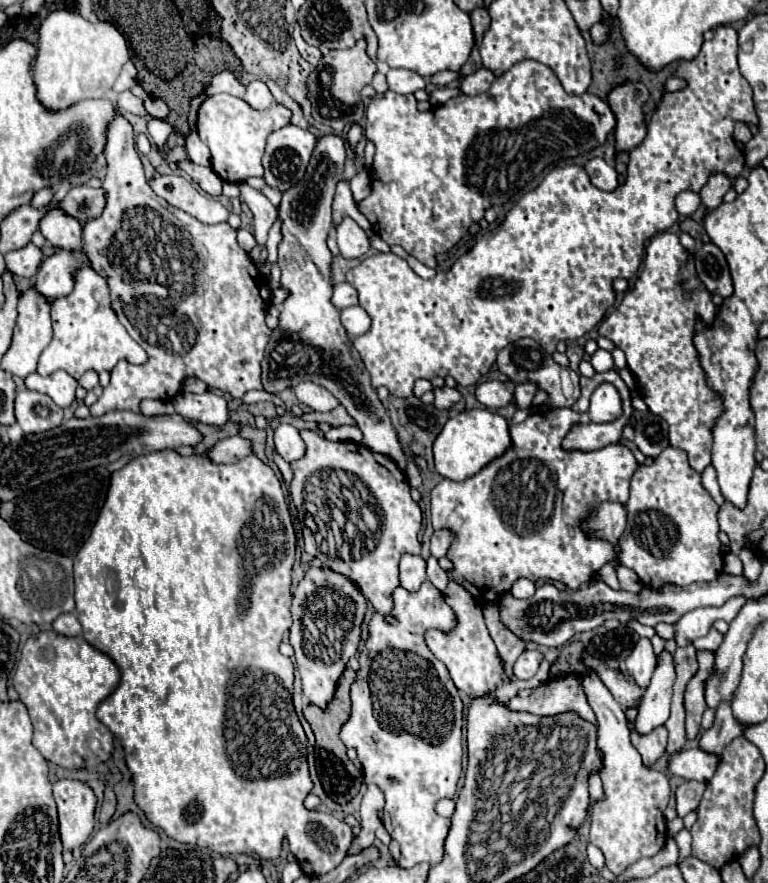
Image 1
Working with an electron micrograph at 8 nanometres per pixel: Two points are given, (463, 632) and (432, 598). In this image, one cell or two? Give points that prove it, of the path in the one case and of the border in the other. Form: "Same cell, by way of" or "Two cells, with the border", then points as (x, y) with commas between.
Two cells, with the border (442, 592), (445, 602), (451, 607), (451, 610), (454, 610), (456, 626), (449, 631), (428, 629), (424, 639), (429, 650), (447, 668)

